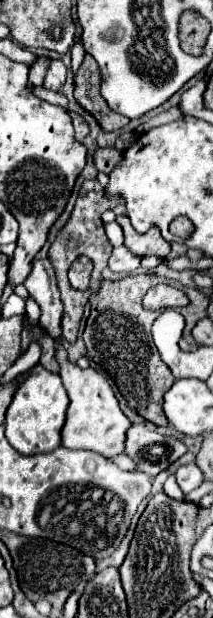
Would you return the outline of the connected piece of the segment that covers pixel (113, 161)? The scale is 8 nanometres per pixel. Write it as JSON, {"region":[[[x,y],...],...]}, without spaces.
{"region":[[[98,148],[94,154],[94,162],[100,172],[110,174],[122,162],[122,154],[116,148]]]}

